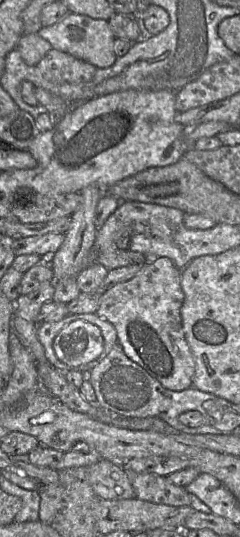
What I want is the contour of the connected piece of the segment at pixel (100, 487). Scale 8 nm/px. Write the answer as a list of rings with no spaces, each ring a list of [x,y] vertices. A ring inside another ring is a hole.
[[[102,459],[88,466],[87,481],[100,499],[136,498],[133,486],[120,463]]]

